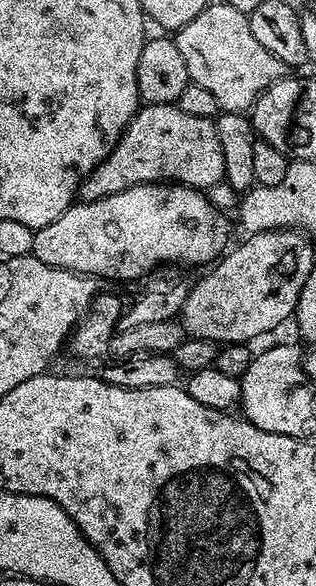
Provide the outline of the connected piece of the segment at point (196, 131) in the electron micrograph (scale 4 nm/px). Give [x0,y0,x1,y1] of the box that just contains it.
[78,104,226,201]

